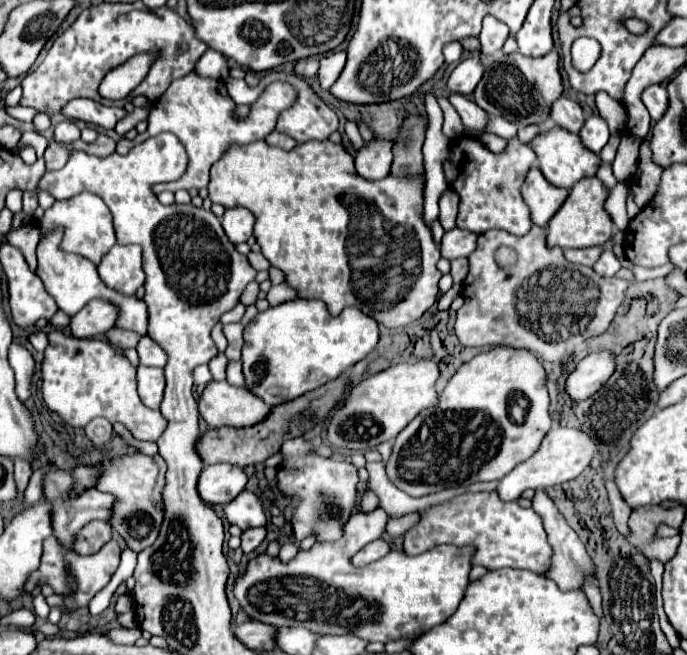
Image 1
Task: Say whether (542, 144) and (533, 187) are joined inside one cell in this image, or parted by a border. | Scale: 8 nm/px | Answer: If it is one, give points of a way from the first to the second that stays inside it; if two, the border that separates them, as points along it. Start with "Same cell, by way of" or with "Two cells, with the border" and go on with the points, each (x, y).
Two cells, with the border (537, 165), (549, 183), (552, 183), (555, 187), (569, 190)

